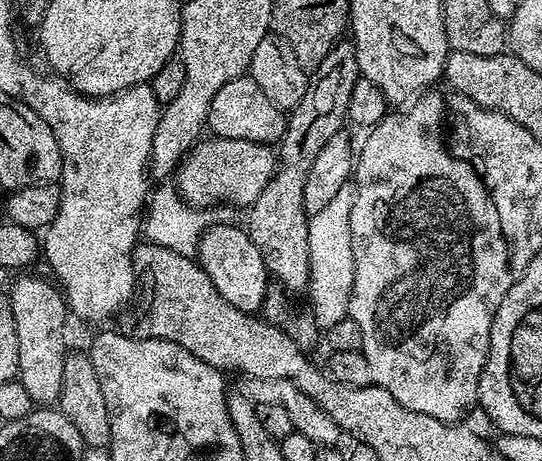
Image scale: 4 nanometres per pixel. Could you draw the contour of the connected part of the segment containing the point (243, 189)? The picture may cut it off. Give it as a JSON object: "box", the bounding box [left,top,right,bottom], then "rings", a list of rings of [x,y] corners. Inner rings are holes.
{"box":[174,136,278,208],"rings":[[[208,136],[197,141],[183,161],[179,163],[174,174],[174,185],[179,190],[181,198],[192,206],[216,208],[219,202],[233,202],[236,206],[247,208],[252,205],[254,200],[258,200],[258,196],[262,196],[262,188],[266,188],[266,184],[270,184],[277,165],[278,154],[271,145],[250,140],[230,140],[229,138]]]}

